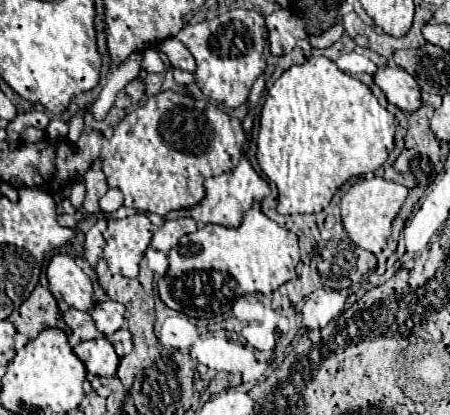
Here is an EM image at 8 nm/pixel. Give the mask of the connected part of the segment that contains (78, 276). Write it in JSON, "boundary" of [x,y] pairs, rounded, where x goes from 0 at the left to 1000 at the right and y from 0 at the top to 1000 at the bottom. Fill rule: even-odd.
{"boundary":[[[142,607],[120,612],[107,636],[102,670],[120,718],[142,723],[156,742],[200,747],[209,737],[204,680],[187,660],[187,651],[169,636],[164,617]]]}

